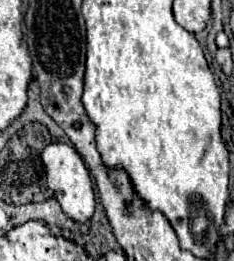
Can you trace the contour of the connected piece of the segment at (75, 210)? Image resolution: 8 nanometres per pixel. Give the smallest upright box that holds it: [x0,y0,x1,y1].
[41,143,95,223]

